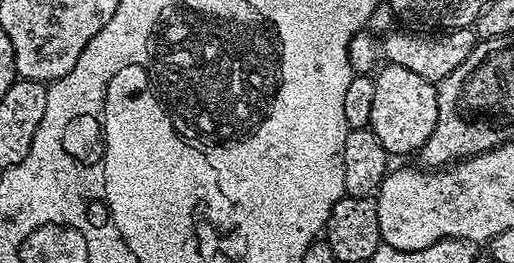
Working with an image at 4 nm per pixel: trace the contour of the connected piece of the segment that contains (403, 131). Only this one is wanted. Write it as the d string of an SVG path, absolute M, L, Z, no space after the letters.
M388 63L381 68L375 76L377 91L373 97L373 114L369 127L373 134L377 134L381 146L385 146L388 157L418 153L429 134L433 134L433 126L437 126L436 85L404 66Z

